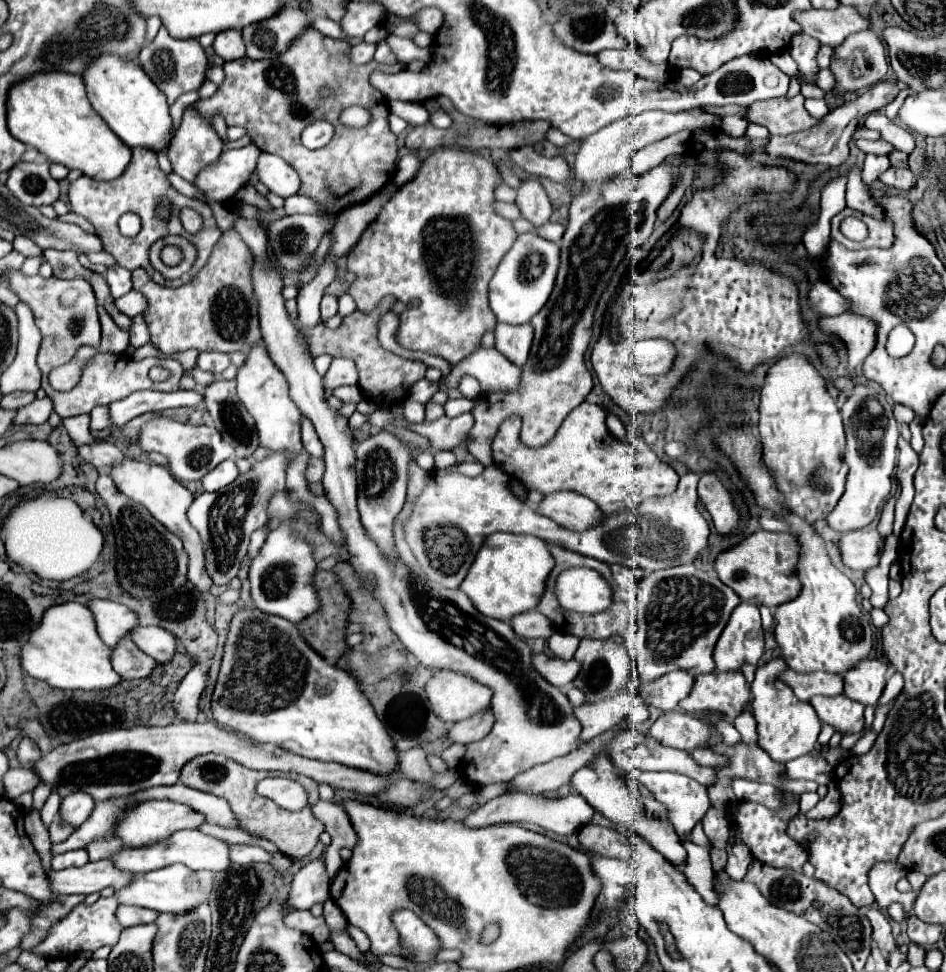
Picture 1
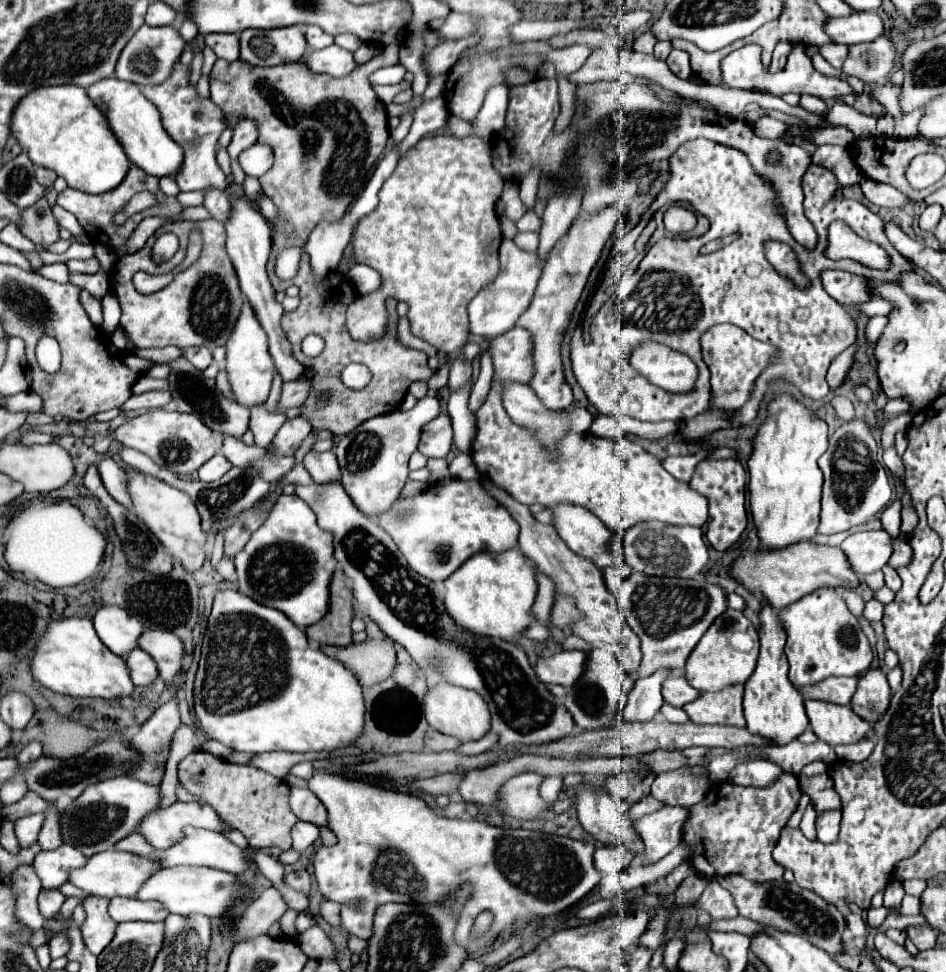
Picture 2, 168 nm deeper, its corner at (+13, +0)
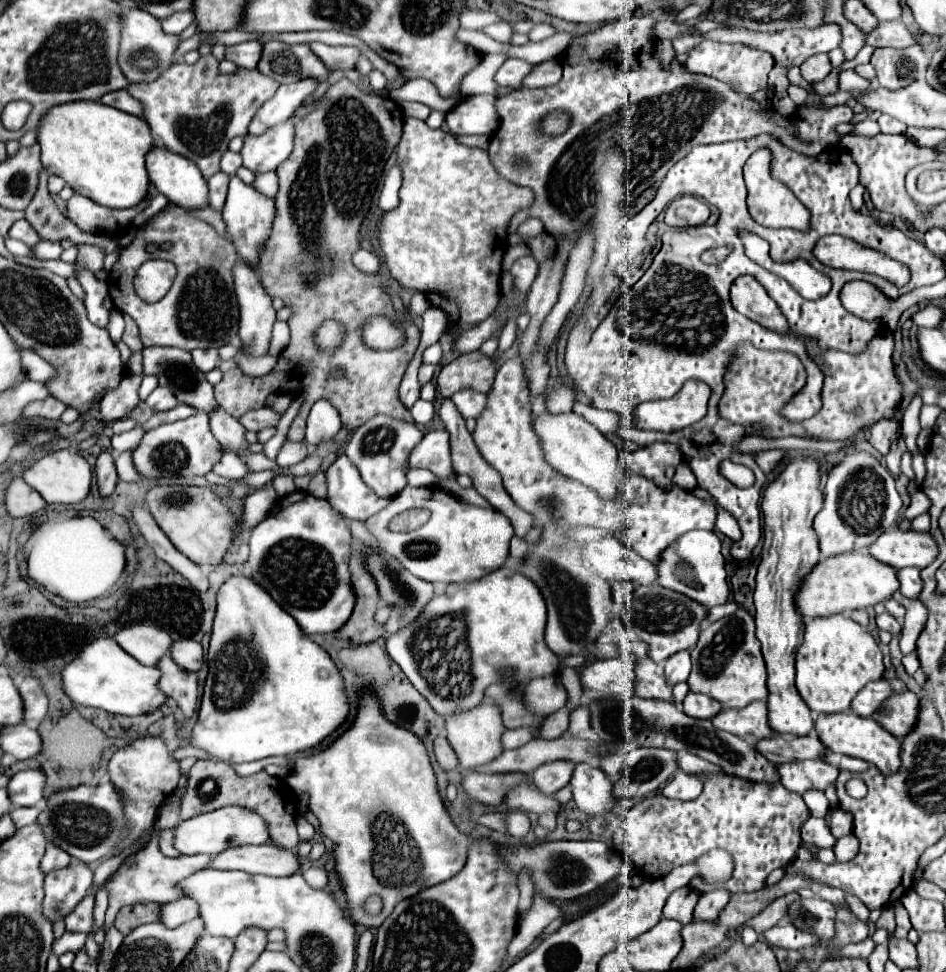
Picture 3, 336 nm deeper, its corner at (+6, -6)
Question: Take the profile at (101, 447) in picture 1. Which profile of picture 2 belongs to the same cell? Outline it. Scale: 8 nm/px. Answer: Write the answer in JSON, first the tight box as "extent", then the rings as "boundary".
{"extent":[98,457,132,509],"boundary":[[[106,457],[98,463],[98,473],[102,477],[102,483],[106,487],[106,491],[122,505],[126,505],[128,509],[132,507],[130,497],[128,497],[128,489],[126,489],[126,471],[112,459]]]}

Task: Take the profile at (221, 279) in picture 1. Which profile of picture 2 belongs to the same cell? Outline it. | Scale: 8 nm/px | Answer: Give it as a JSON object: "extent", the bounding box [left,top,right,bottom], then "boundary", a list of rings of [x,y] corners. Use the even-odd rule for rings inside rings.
{"extent":[108,219,244,349],"boundary":[[[204,219],[204,221],[198,221],[196,225],[192,221],[178,221],[178,223],[167,223],[157,230],[142,250],[132,255],[124,255],[116,261],[114,269],[108,273],[108,279],[110,279],[110,287],[114,295],[118,297],[122,305],[120,325],[128,333],[134,347],[150,349],[150,347],[174,345],[180,349],[188,349],[194,345],[204,345],[208,349],[214,349],[214,347],[226,345],[240,317],[244,297],[240,293],[236,271],[226,255],[224,243],[226,243],[226,229],[222,223],[214,219]],[[194,227],[200,227],[202,237],[204,237],[204,247],[202,247],[198,261],[190,269],[182,271],[162,291],[152,293],[152,295],[138,293],[132,287],[132,275],[140,270],[153,275],[171,272],[185,258],[189,234]],[[165,232],[176,234],[179,238],[179,248],[170,261],[156,264],[151,259],[151,249],[159,235]]]}

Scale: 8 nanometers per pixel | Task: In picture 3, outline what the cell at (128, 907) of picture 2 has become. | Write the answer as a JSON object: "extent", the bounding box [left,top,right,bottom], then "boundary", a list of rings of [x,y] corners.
{"extent":[161,897,199,927],"boundary":[[[189,897],[161,907],[161,923],[165,923],[167,927],[179,927],[197,917],[199,917],[199,905],[195,899],[189,899]]]}

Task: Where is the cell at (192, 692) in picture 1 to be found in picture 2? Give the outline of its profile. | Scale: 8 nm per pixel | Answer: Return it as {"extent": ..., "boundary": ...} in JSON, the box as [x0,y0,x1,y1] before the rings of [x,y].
{"extent":[128,697,180,783],"boundary":[[[172,697],[162,703],[154,711],[154,715],[140,727],[140,731],[130,739],[130,745],[134,745],[134,749],[138,747],[142,761],[138,767],[130,769],[128,775],[146,783],[160,783],[168,757],[168,745],[178,727],[180,711],[176,697]]]}

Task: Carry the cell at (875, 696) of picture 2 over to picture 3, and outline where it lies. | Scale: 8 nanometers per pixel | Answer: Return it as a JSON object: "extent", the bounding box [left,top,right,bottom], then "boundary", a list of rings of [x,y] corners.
{"extent":[873,693,921,739],"boundary":[[[897,693],[897,699],[893,699],[893,703],[889,703],[881,715],[873,715],[873,719],[877,719],[889,733],[903,739],[915,729],[919,721],[919,707],[921,703],[915,693]]]}

